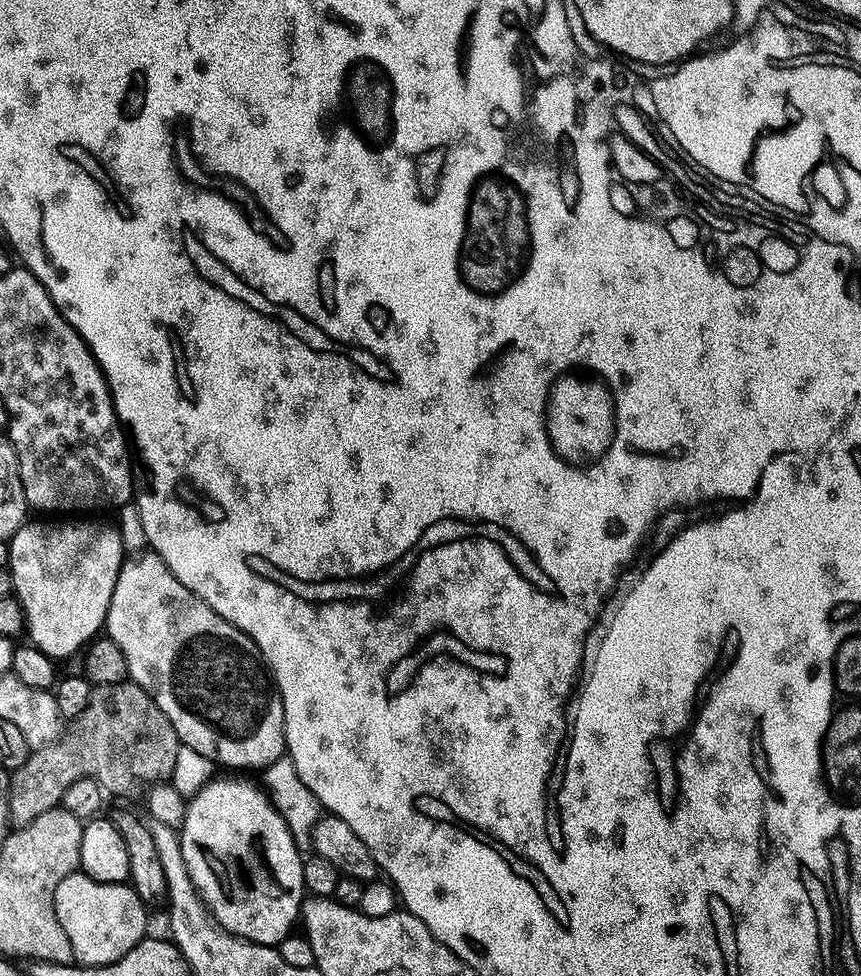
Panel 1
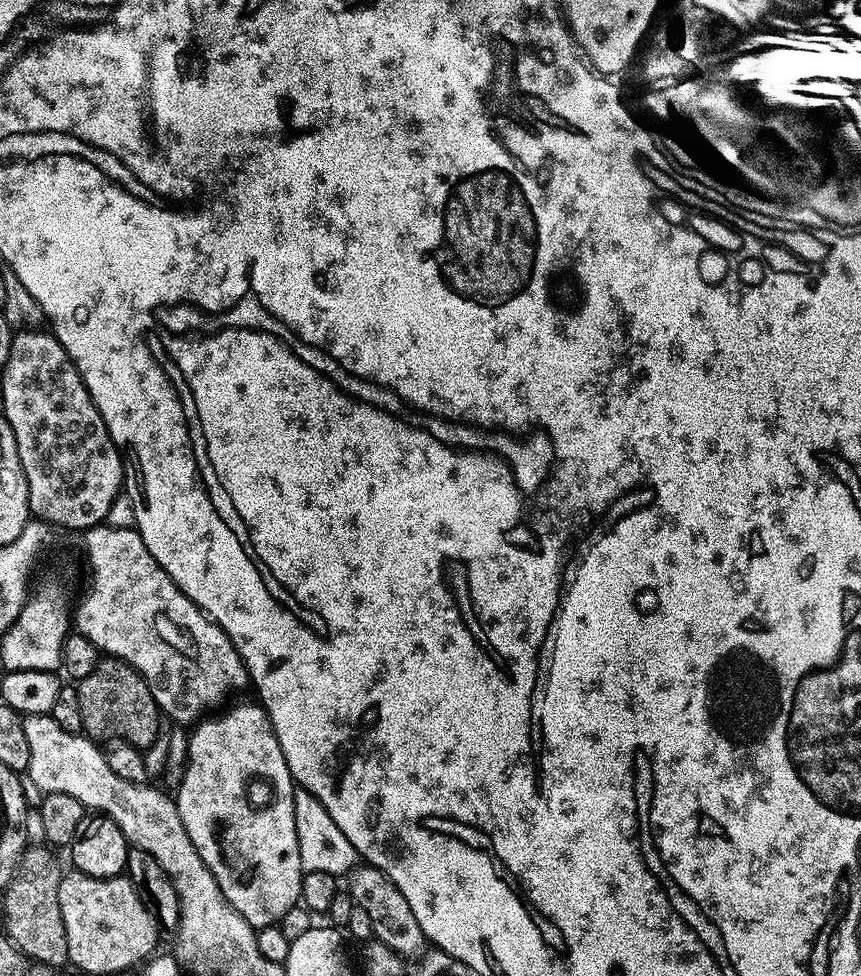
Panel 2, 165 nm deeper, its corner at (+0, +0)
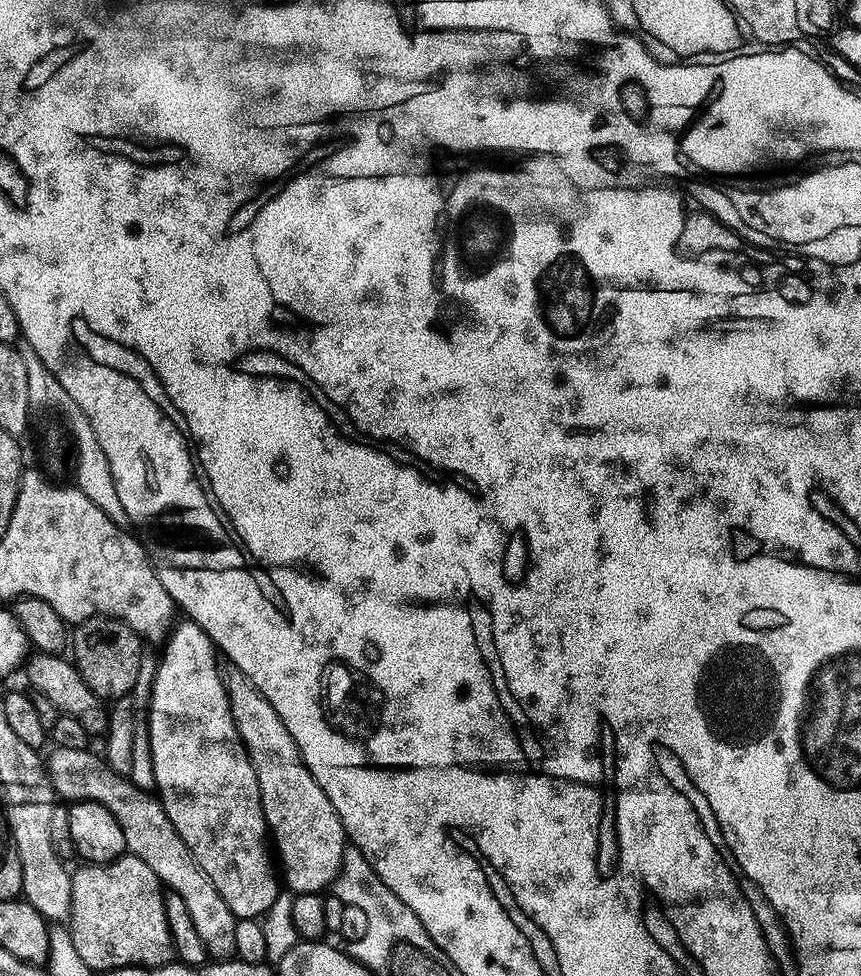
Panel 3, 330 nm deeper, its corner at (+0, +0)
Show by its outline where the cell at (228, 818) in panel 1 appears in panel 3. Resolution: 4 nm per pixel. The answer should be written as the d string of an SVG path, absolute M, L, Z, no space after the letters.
M187 618L181 619L169 631L163 648L164 653L160 652L158 656L157 676L146 719L148 752L152 755L152 776L156 779L155 791L174 830L178 830L200 869L207 874L210 882L214 882L226 906L230 906L234 915L242 920L263 917L282 891L282 884L270 851L270 833L268 823L264 821L256 771L240 742L228 701L228 685L222 672L220 676L218 649L210 637Z

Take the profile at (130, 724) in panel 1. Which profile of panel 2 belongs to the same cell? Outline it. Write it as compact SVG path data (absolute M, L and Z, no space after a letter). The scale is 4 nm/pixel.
M101 658L75 685L78 694L78 710L82 710L83 735L96 742L122 739L136 749L149 748L161 735L160 720L162 713L150 694L150 686L124 660Z

